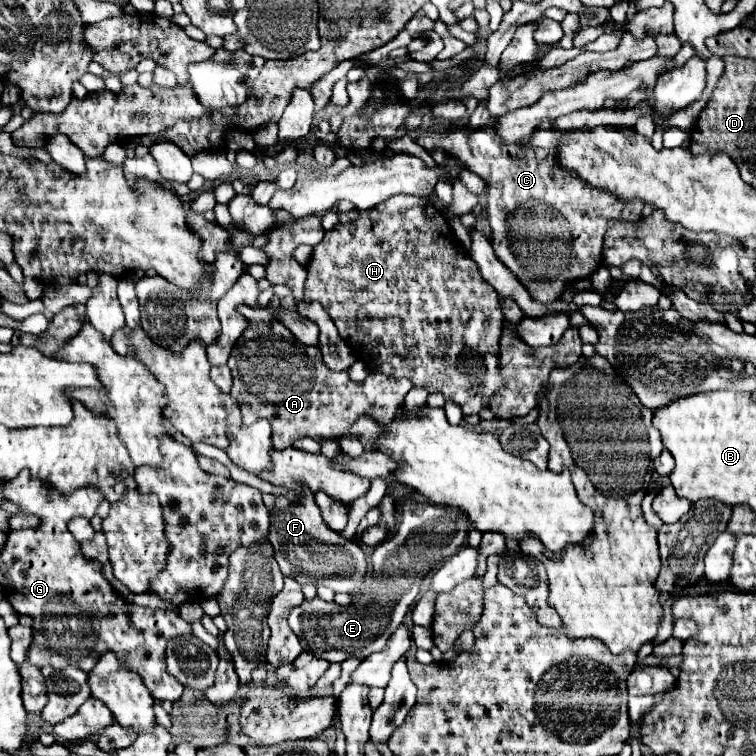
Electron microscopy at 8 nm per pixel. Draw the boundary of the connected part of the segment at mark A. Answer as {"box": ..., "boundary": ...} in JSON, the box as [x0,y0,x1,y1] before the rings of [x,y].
{"box":[227,354,411,450],"boundary":[[[281,354],[281,356],[231,356],[231,360],[227,362],[231,372],[233,372],[233,388],[231,388],[231,396],[239,402],[241,412],[243,412],[243,424],[251,424],[257,418],[267,418],[271,420],[275,430],[281,430],[281,444],[275,446],[277,450],[283,450],[287,446],[293,444],[293,440],[299,438],[313,438],[313,440],[321,440],[321,438],[341,438],[351,426],[353,422],[361,416],[367,414],[371,416],[377,424],[381,424],[381,420],[389,420],[389,416],[393,416],[393,412],[397,410],[397,404],[403,402],[405,394],[411,390],[411,381],[409,378],[391,378],[385,376],[381,372],[371,372],[367,376],[365,382],[357,384],[349,380],[347,370],[343,372],[333,372],[329,368],[325,368],[325,362],[321,360],[321,354],[317,354],[315,358],[307,356],[307,354]]]}

